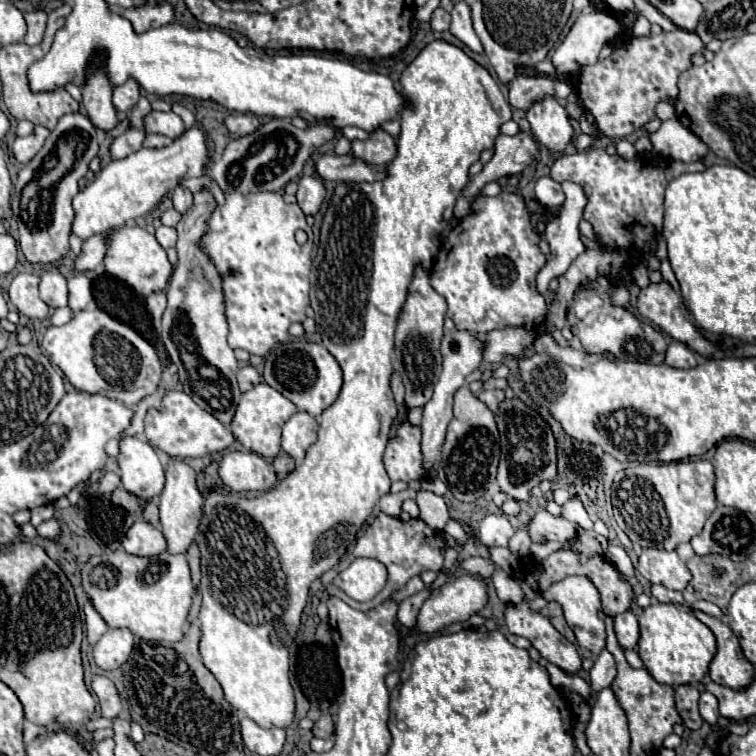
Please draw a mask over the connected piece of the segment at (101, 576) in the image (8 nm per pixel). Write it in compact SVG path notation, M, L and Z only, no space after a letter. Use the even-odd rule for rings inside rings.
M119 549L91 557L81 571L81 579L95 611L99 611L111 629L127 627L143 641L175 643L183 637L187 611L195 593L185 555L163 551L157 557L135 557Z

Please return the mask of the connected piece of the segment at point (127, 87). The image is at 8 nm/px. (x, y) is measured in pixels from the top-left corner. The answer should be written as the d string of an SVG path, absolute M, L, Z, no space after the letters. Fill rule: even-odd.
M127 79L123 85L117 85L113 91L113 105L117 111L125 113L139 101L139 83L135 79Z

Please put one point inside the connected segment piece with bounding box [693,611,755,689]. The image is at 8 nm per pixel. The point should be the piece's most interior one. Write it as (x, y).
(729, 668)

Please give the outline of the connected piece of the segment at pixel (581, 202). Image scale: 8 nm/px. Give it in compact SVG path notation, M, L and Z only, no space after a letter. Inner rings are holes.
M565 181L565 183L561 183L561 185L563 185L563 193L565 193L565 201L563 201L563 205L561 205L561 211L559 211L559 215L553 217L553 221L547 221L547 225L545 225L545 239L547 239L549 247L551 247L551 259L547 261L547 265L545 265L545 267L539 271L539 275L537 275L537 287L539 287L541 293L547 291L547 285L549 285L549 281L551 281L553 277L563 275L563 273L567 271L567 267L569 267L583 251L587 251L587 247L583 245L583 241L581 241L581 237L579 237L579 223L581 223L581 219L583 219L583 207L587 205L587 195L585 195L583 187L579 187L577 183Z

